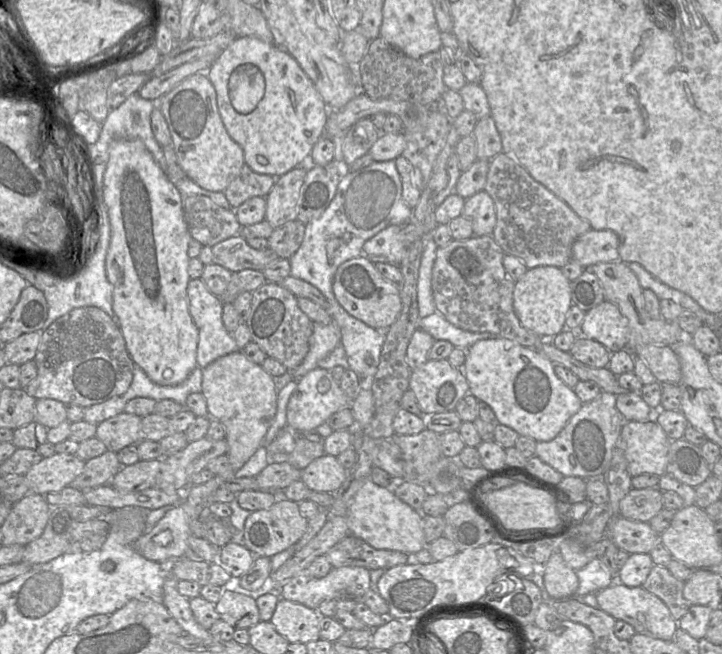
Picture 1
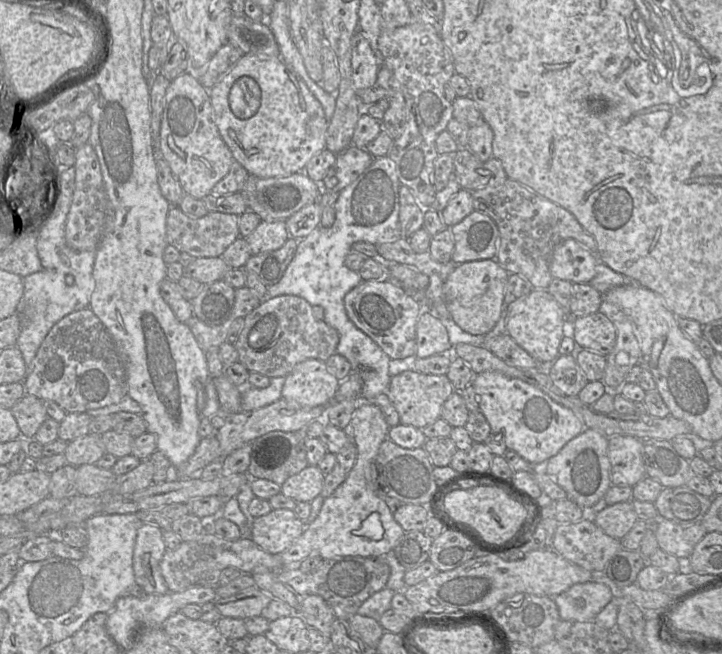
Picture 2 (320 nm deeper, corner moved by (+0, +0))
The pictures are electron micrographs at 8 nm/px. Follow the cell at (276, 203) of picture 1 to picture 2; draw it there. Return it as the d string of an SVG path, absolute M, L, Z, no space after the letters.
M261 221L256 229L245 239L252 255L275 251L290 238L285 221Z

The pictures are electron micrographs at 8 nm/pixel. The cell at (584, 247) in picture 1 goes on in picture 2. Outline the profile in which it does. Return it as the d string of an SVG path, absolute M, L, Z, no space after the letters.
M566 239L553 250L549 270L553 278L588 283L595 276L597 256L574 239Z

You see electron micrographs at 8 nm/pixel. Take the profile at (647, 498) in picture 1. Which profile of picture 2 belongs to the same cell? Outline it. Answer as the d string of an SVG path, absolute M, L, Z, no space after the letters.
M631 501L607 505L591 518L605 534L618 540L621 540L638 520Z

